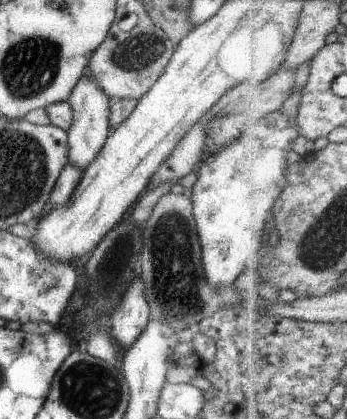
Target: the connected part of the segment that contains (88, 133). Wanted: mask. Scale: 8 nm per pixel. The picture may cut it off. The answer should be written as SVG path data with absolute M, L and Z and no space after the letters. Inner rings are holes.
M82 74L66 100L72 109L72 122L67 131L67 162L83 171L111 132L111 127L108 125L111 99L89 76Z

